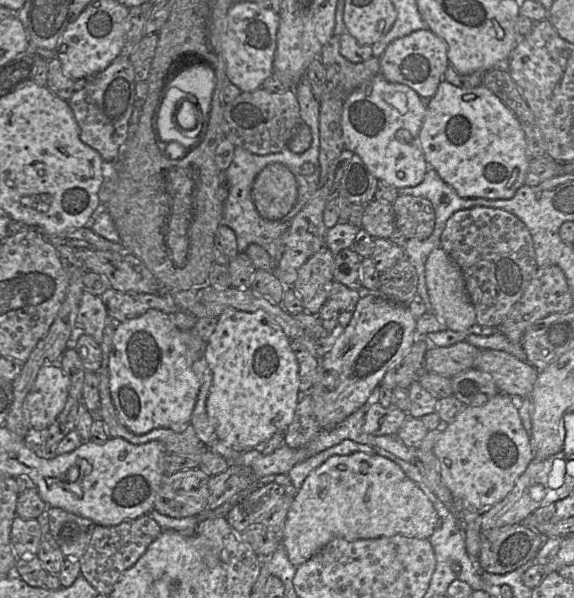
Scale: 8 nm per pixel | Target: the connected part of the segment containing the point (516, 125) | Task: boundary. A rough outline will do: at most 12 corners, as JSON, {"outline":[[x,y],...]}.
{"outline":[[482,85],[426,101],[427,162],[462,198],[510,199],[521,124]]}

